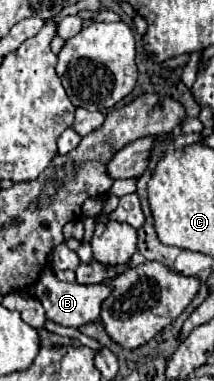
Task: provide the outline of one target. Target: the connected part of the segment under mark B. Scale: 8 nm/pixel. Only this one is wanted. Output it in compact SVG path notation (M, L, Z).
M49 267L43 271L43 275L35 285L35 295L43 303L47 319L63 327L81 327L85 323L97 321L101 303L109 297L109 293L111 293L111 287L107 285L79 285L79 283L59 281Z

